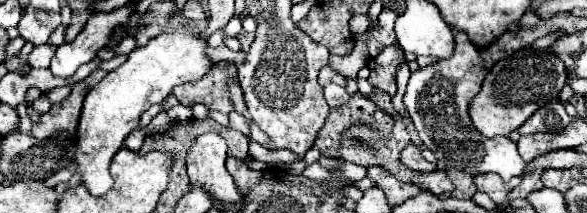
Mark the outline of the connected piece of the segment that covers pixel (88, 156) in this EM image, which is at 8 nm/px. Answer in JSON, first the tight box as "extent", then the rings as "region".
{"extent":[74,26,212,196],"region":[[[186,26],[184,30],[174,30],[174,32],[150,38],[146,46],[138,46],[132,54],[128,54],[128,60],[120,68],[108,72],[94,88],[90,88],[82,106],[82,116],[78,124],[78,148],[76,148],[74,160],[78,164],[80,180],[86,184],[86,188],[94,196],[102,196],[112,188],[112,176],[108,172],[110,160],[122,148],[126,136],[134,128],[138,128],[138,120],[142,112],[148,110],[152,104],[162,102],[172,92],[174,86],[200,80],[210,68],[212,68],[212,60],[206,54],[206,38],[202,38],[202,34],[196,32],[194,28]]]}

